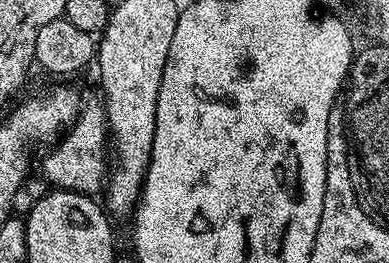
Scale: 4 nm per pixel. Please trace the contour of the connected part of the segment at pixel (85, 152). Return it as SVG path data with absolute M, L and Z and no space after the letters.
M90 103L87 107L85 104L79 110L78 118L46 153L40 175L51 188L97 196L105 188L108 178L108 128L103 104Z

